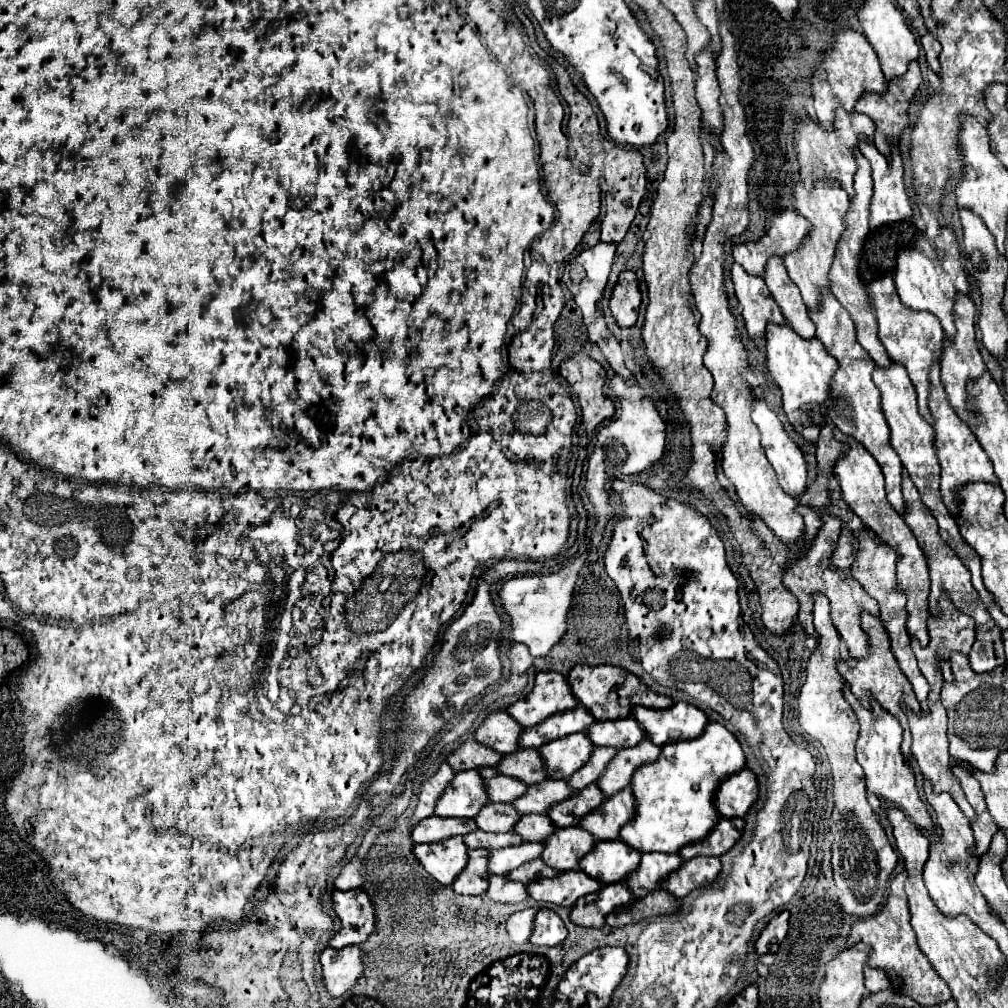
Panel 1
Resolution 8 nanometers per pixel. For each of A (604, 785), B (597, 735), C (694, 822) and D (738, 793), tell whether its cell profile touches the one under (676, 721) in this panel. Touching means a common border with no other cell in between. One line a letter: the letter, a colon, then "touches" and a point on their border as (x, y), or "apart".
A: touches (653, 743)
B: touches (640, 725)
C: touches (686, 738)
D: apart

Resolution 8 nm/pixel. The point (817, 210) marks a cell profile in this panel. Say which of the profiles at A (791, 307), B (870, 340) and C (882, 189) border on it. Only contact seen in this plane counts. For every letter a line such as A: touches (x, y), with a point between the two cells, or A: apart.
A: touches (795, 284)
B: touches (837, 243)
C: apart

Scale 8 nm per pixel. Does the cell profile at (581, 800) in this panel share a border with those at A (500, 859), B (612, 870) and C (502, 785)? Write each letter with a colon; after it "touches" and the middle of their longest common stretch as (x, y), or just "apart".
A: apart
B: apart
C: apart

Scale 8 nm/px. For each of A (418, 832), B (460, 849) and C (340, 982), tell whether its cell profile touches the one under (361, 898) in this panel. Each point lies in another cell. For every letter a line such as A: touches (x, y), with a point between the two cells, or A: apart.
A: apart
B: apart
C: touches (342, 946)

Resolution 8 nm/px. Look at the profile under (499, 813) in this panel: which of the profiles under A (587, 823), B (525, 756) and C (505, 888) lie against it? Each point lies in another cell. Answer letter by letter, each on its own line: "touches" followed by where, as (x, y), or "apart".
A: apart
B: apart
C: apart

